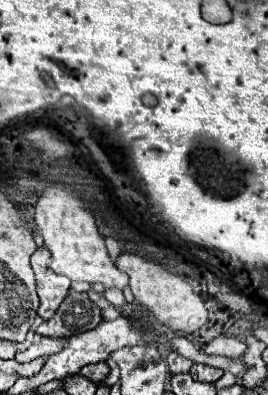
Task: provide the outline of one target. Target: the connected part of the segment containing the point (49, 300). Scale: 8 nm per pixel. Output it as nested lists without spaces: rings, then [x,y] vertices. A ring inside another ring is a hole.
[[[38,248],[32,254],[32,270],[36,274],[36,286],[40,296],[38,316],[42,316],[44,320],[56,314],[60,302],[66,298],[70,288],[70,280],[66,276],[56,276],[48,268],[48,258],[50,258],[50,252],[46,248]]]

